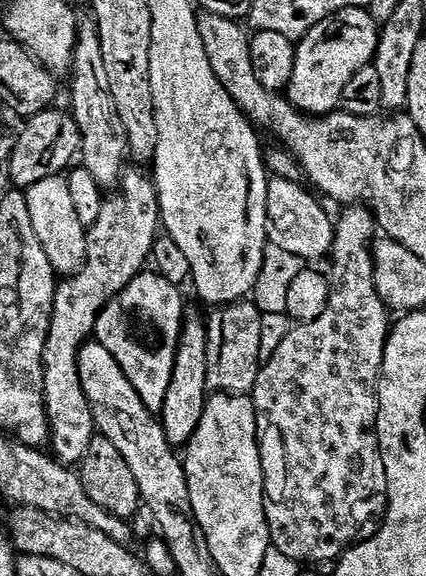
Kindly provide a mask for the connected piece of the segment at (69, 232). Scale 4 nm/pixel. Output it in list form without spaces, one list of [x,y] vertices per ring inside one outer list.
[[[67,176],[41,179],[34,183],[24,193],[24,198],[30,203],[30,219],[34,222],[34,232],[38,234],[38,243],[42,243],[42,251],[46,251],[46,259],[56,268],[61,278],[73,277],[80,273],[88,261],[86,247],[88,246],[88,229],[78,219],[74,202],[70,196]]]

